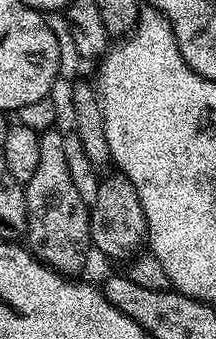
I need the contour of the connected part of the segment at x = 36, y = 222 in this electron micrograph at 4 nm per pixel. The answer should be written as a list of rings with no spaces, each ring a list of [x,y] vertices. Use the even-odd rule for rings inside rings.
[[[51,130],[40,135],[40,163],[32,173],[32,178],[24,186],[26,194],[26,231],[25,243],[30,255],[41,264],[55,268],[63,276],[77,277],[78,272],[86,264],[86,255],[92,252],[90,243],[90,209],[80,198],[76,185],[72,182],[72,174],[68,174],[68,162],[64,155],[64,135],[61,131]]]

